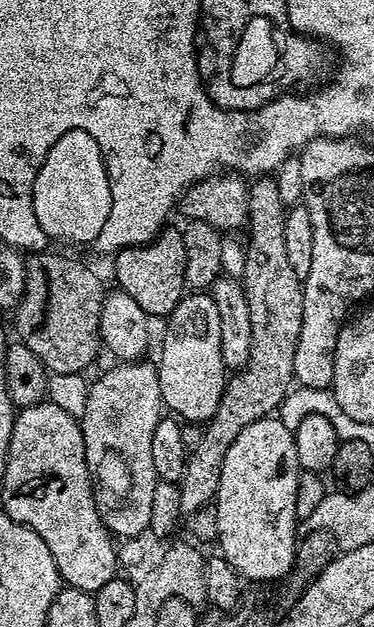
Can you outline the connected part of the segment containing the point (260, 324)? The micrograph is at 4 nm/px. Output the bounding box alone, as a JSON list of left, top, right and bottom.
[178,178,303,514]

